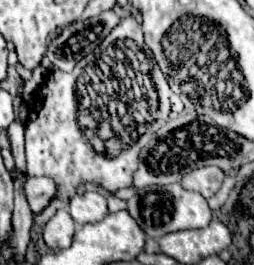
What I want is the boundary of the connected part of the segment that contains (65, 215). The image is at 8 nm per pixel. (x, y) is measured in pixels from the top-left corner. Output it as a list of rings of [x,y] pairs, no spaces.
[[[60,209],[56,215],[44,225],[44,241],[50,249],[62,249],[72,243],[74,235],[74,221],[68,211]]]

